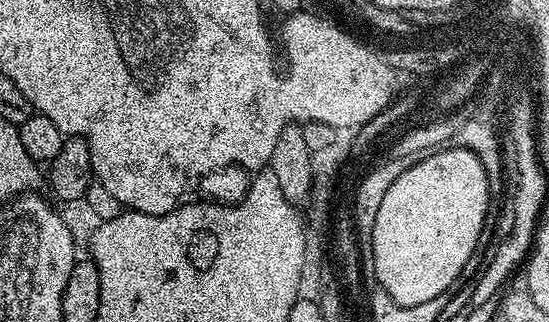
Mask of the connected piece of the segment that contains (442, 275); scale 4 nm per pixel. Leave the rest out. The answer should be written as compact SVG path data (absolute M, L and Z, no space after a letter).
M456 149L443 150L427 159L409 168L407 172L401 173L397 180L390 185L389 190L385 192L385 198L381 201L381 206L377 208L376 223L372 232L372 260L373 268L376 272L376 280L383 286L389 296L402 306L412 306L413 304L425 304L425 300L431 300L433 296L440 296L450 288L457 280L459 273L465 268L465 264L475 254L475 248L479 245L479 238L485 233L483 225L485 224L485 212L487 211L487 202L491 199L489 188L487 187L487 177L485 168L481 168L481 160L471 150Z

